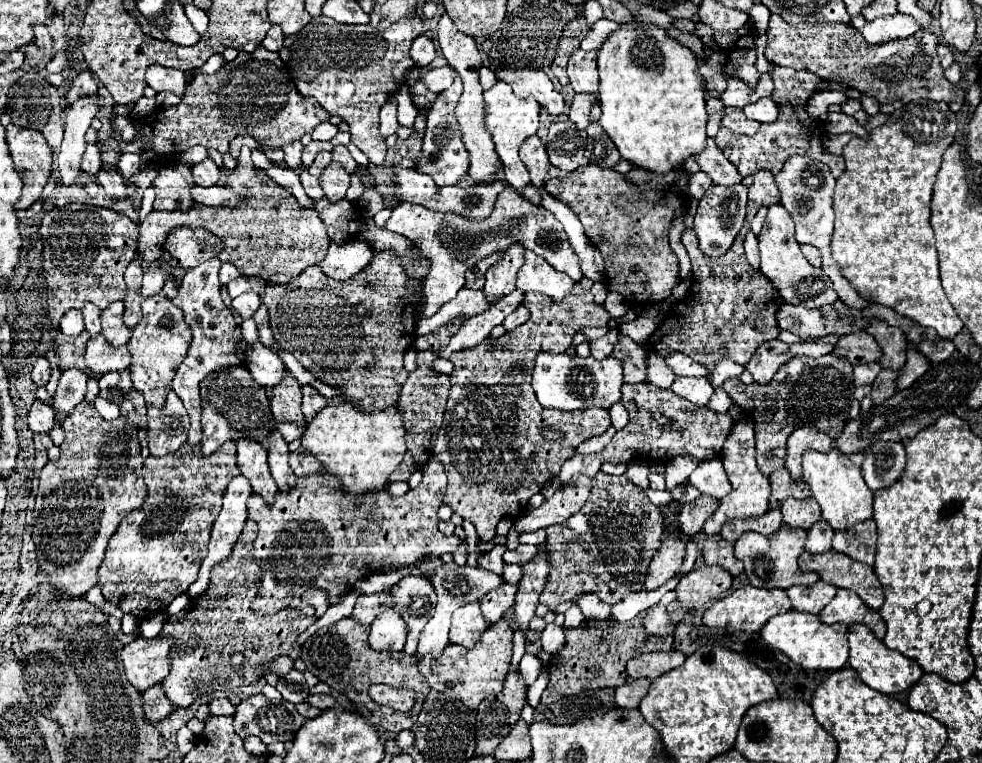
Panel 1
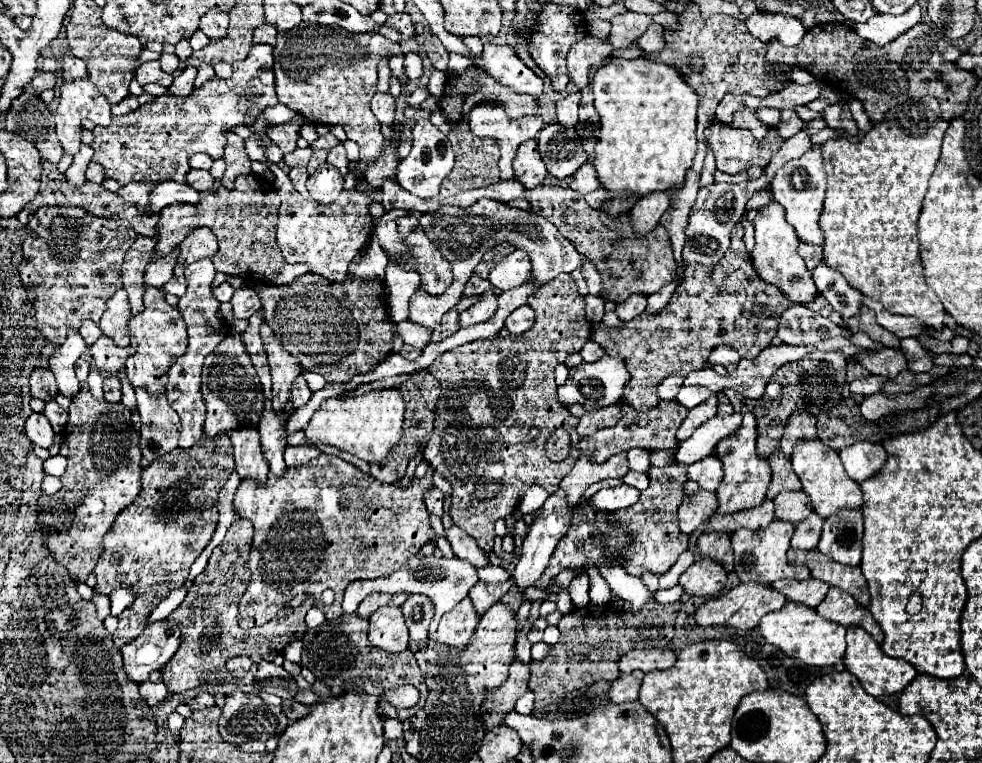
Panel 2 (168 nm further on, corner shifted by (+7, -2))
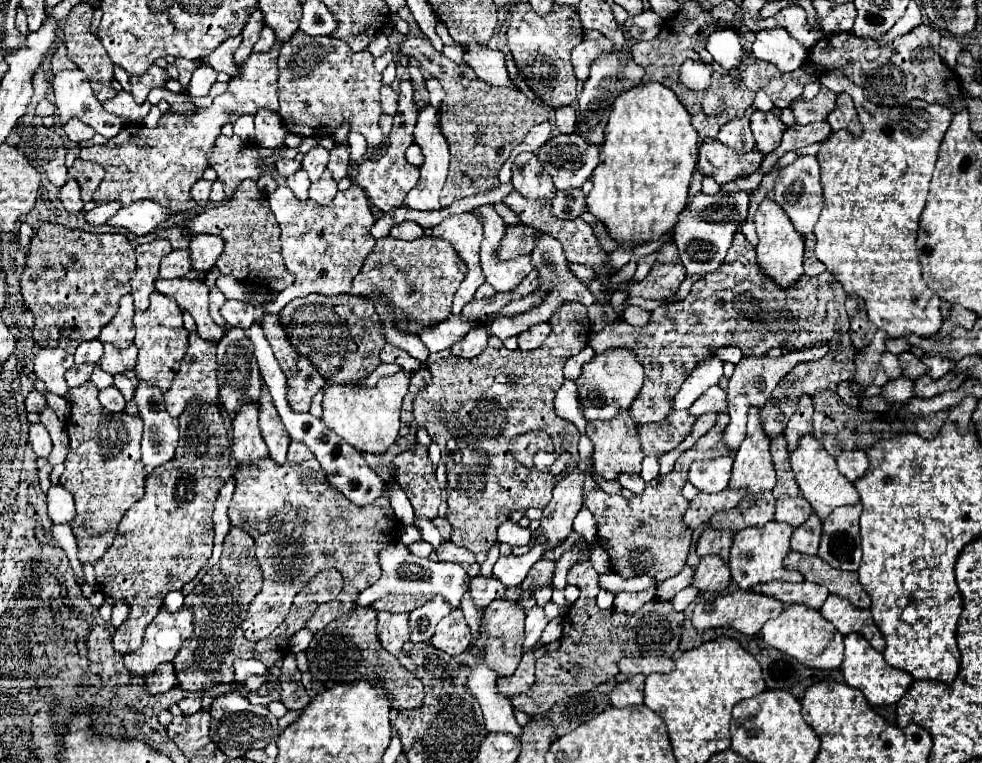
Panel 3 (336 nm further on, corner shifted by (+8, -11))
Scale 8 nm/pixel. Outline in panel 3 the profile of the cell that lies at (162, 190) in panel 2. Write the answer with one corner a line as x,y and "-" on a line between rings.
139,200
127,208
121,208
107,220
107,226
125,228
135,236
145,236
155,230
163,220
167,220
167,210
151,200

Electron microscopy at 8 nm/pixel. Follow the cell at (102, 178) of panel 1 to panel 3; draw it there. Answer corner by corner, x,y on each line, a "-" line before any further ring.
77,158
73,162
73,166
69,168
69,178
79,184
81,198
85,202
91,200
91,196
95,194
99,182
103,180
103,176
105,176
105,170
103,170
101,164
97,164
97,162
83,162
81,158

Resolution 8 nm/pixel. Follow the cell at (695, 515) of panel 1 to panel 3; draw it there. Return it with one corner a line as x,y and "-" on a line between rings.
725,490
725,492
717,492
717,494
705,494
705,492
699,492
691,502
689,502
689,508
685,512
685,524
695,530
699,528
701,524
709,522
709,518
715,514
715,512
721,512
721,510
731,510
735,508
735,504
739,504
739,500
745,496
743,490

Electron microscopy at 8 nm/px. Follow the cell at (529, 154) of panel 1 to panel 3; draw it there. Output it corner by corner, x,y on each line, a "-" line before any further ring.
519,154
513,162
513,186
525,198
553,200
557,188
535,154

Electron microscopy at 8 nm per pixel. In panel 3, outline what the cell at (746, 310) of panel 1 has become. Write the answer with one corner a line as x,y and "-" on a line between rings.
735,234
735,238
733,238
733,244
731,244
731,248
729,248
729,252
727,252
727,258
725,258
725,262
715,270
715,272
711,272
711,274
705,274
705,278
703,280
699,280
699,282
695,282
693,284
693,288
691,288
691,292
689,292
689,296
685,298
685,300
681,300
681,302
673,302
673,304
669,304
669,306
661,306
661,308
657,308
655,312
653,312
653,316
651,316
651,320
649,320
649,324
645,326
645,328
635,328
635,326
631,326
631,324
627,324
625,320
615,320
615,322
611,322
611,324
607,324
603,330
599,330
599,332
593,332
591,334
591,348
595,350
595,352
605,352
607,348
621,348
621,346
631,346
635,352
637,352
637,356
639,356
639,362
643,364
643,368
645,368
645,384
643,384
643,388
641,388
641,394
635,398
635,402
631,404
631,408
629,408
629,412
631,412
631,416
633,416
633,420
637,422
637,424
651,424
651,422
661,422
665,416
669,416
671,414
671,404
667,404
669,400
673,400
673,396
679,392
679,388
681,388
681,384
685,382
685,378
693,372
693,368
699,364
699,362
703,362
707,356
711,356
717,348
721,348
721,346
737,346
737,348
741,348
743,350
743,354
745,356
765,356
765,352
771,348
771,344
769,344
769,340
767,340
767,336
765,336
765,332
761,332
761,330
757,330
757,326
751,326
751,324
785,324
785,348
789,348
789,350
803,350
803,348
815,348
815,346
821,346
821,344
825,344
825,342
829,342
829,340
833,340
833,338
839,338
839,336
843,336
843,334
847,334
849,332
849,318
847,318
847,312
845,312
845,290
843,290
843,286
831,276
831,272
823,272
823,274
819,274
819,276
803,276
803,278
799,278
791,288
781,288
781,286
777,286
769,276
765,276
763,274
763,270
759,268
759,264
757,264
757,258
755,258
755,248
747,242
747,238
743,236
743,234

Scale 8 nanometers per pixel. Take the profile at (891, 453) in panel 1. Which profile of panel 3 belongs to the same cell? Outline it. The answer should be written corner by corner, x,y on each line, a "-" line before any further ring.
861,450
855,452
843,452
841,456
837,456
837,466
839,472
849,480
857,480
859,476
863,476
863,472
867,472
867,456

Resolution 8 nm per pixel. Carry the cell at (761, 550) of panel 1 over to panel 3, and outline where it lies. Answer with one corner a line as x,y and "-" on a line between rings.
767,522
763,528
743,528
735,532
733,536
733,546
731,546
731,558
729,558
729,568
733,580
739,584
743,590
755,590
763,582
771,580
787,580
787,582
803,582
803,574
797,570
785,570
783,568
783,558
789,554
789,538
791,538
793,528
783,522

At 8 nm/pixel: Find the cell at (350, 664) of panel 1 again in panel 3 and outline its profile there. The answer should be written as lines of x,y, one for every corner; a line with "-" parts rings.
353,608
351,612
329,622
319,630
309,648
307,658
311,664
311,676
315,676
325,688
331,688
339,682
359,682
359,680
377,680
387,688
387,696
397,710
413,710
423,702
423,684
407,668
401,666
397,656
391,656
377,638
377,612
367,608

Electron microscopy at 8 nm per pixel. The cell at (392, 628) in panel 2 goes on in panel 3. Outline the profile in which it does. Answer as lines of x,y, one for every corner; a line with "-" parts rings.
379,612
379,624
377,634
383,644
383,648
391,654
399,654
403,642
409,638
409,624
407,614
391,614
391,612

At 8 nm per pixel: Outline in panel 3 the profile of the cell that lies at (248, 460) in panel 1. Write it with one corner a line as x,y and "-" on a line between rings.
243,404
233,420
233,456
237,464
259,462
267,456
267,446
259,430
257,404

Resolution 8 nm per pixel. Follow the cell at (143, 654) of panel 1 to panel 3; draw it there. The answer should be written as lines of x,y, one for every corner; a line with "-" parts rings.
161,606
157,616
153,618
153,622
145,630
141,648
137,648
135,652
129,652
129,654
123,656
127,670
131,674
137,674
137,676
149,676
151,672
155,672
155,668
159,664
171,662
175,658
181,644
191,636
191,632
193,632
193,610
191,608
181,606
177,612
167,612
167,608

